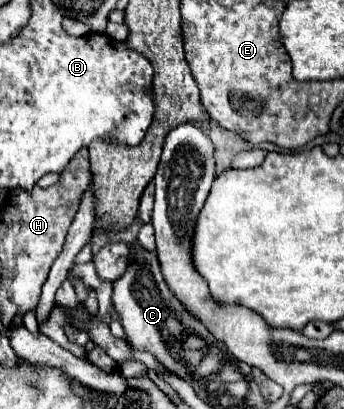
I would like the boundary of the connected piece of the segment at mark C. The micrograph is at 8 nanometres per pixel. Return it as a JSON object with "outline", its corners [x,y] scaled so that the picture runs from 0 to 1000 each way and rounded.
{"outline":[[[384,592],[378,606],[390,611],[390,631],[384,645],[372,650],[372,665],[343,680],[331,689],[331,719],[326,719],[326,738],[337,763],[349,768],[349,787],[366,807],[366,826],[372,836],[401,851],[401,856],[430,856],[459,885],[483,890],[483,900],[517,910],[541,934],[558,934],[558,919],[547,914],[547,900],[506,875],[494,841],[523,841],[523,831],[535,831],[547,817],[570,812],[576,822],[587,822],[599,836],[628,841],[640,856],[651,856],[651,846],[640,836],[628,836],[593,802],[587,792],[576,792],[535,753],[529,743],[512,733],[512,724],[494,714],[494,704],[483,699],[471,665],[465,665],[465,645],[448,616],[413,611],[413,601],[401,592]]]}

